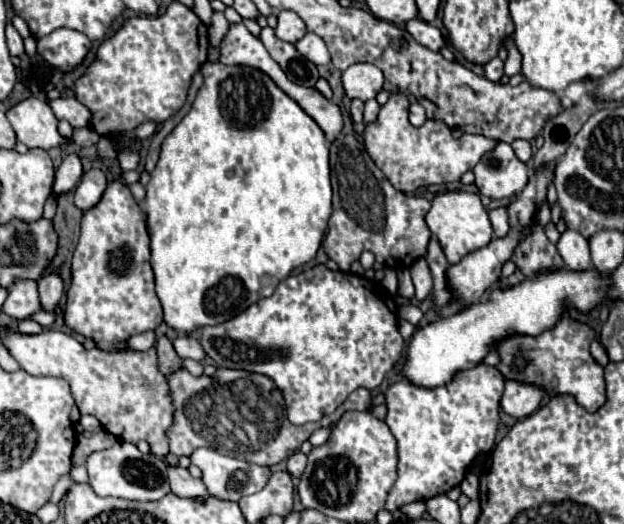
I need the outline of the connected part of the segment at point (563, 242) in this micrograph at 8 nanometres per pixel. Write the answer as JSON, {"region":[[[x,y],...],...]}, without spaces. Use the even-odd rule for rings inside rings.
{"region":[[[566,229],[560,235],[560,241],[558,241],[556,247],[558,247],[558,253],[564,259],[568,269],[572,269],[572,271],[588,271],[588,269],[592,269],[588,241],[578,231]]]}

